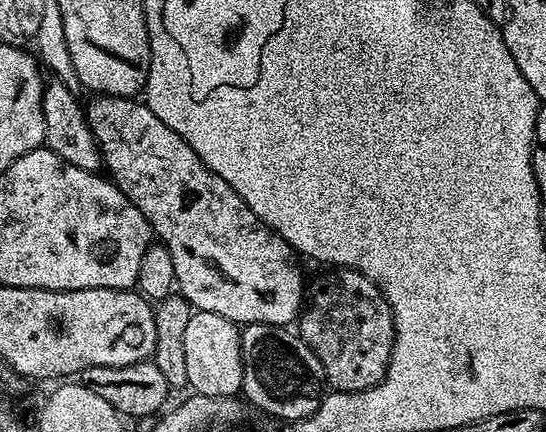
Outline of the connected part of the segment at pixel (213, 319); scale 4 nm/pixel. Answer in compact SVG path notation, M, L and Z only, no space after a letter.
M196 310L189 316L183 347L186 350L188 386L202 396L230 397L241 393L244 365L240 347L241 327L214 312Z

